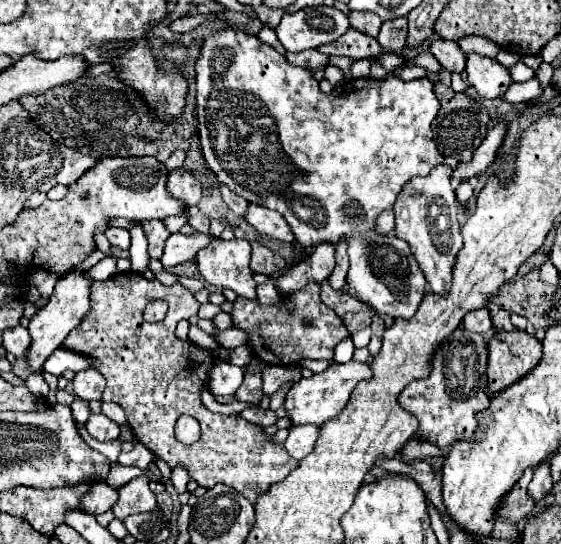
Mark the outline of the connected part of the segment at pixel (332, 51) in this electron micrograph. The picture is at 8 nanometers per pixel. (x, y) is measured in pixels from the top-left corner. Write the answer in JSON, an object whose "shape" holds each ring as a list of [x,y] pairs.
{"shape":[[[348,28],[344,36],[340,36],[336,42],[320,46],[320,52],[326,52],[328,56],[348,56],[354,60],[360,58],[376,58],[382,54],[382,46],[376,38],[356,32],[354,28]]]}

